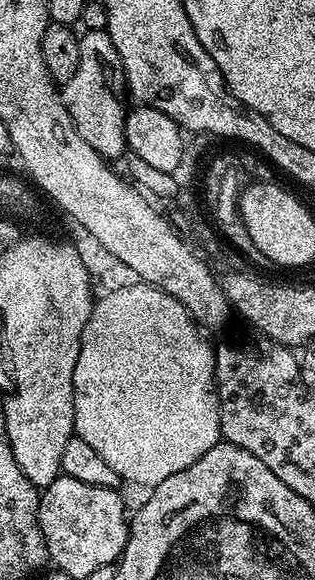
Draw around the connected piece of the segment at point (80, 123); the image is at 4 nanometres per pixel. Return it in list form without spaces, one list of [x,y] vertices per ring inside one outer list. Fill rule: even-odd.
[[[82,31],[79,36],[81,45],[79,46],[79,70],[75,70],[75,75],[63,85],[63,99],[67,114],[73,119],[75,130],[101,156],[112,158],[112,156],[124,157],[127,152],[125,142],[125,117],[127,105],[121,101],[121,95],[126,95],[127,85],[125,82],[125,71],[123,62],[119,58],[119,50],[115,50],[115,42],[111,42],[108,31],[90,32]]]

